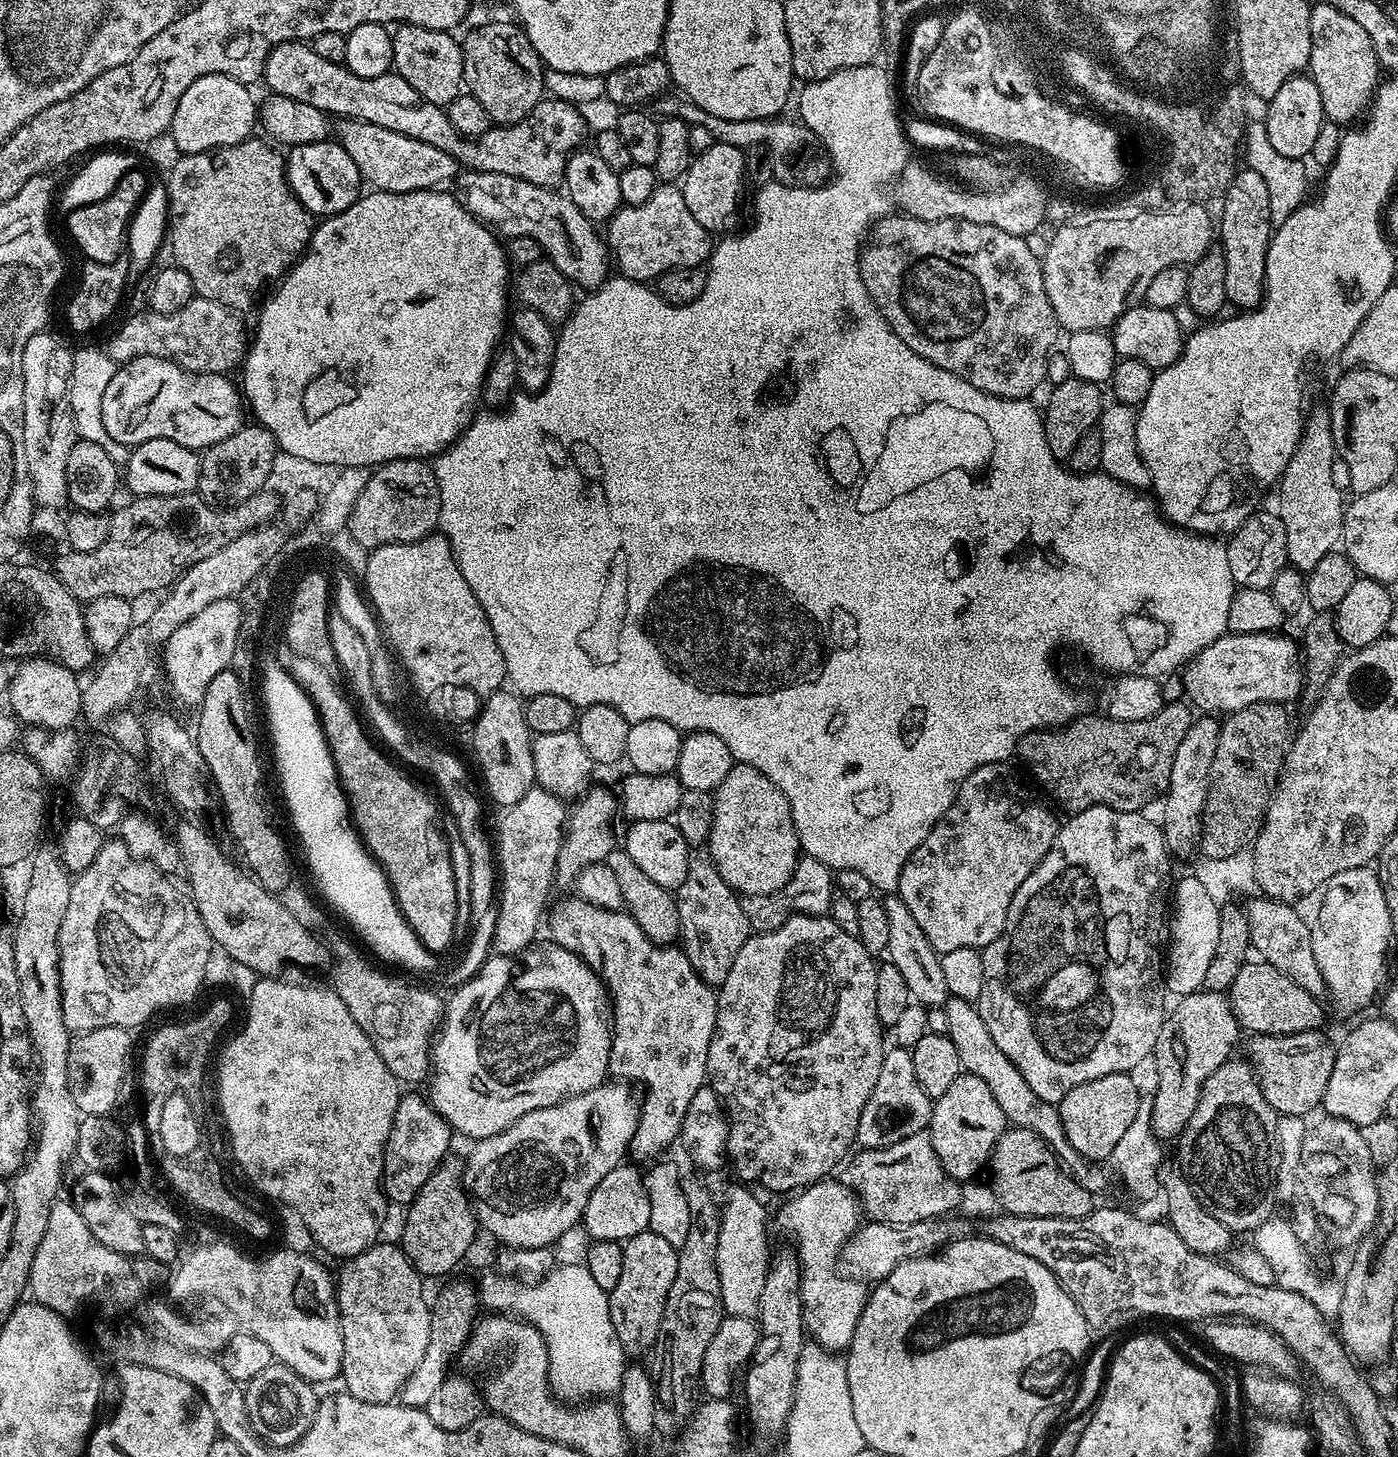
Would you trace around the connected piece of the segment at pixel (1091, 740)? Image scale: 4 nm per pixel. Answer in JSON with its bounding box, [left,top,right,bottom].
[1018,702,1194,814]

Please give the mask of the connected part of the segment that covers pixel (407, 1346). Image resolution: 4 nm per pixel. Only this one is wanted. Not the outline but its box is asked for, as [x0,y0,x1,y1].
[336,1242,432,1404]

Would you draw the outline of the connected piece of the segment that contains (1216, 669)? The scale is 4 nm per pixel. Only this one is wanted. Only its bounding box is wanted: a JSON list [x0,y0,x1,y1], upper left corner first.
[1182,632,1304,714]

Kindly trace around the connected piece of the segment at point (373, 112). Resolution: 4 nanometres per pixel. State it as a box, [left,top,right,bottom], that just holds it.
[262,40,584,189]

